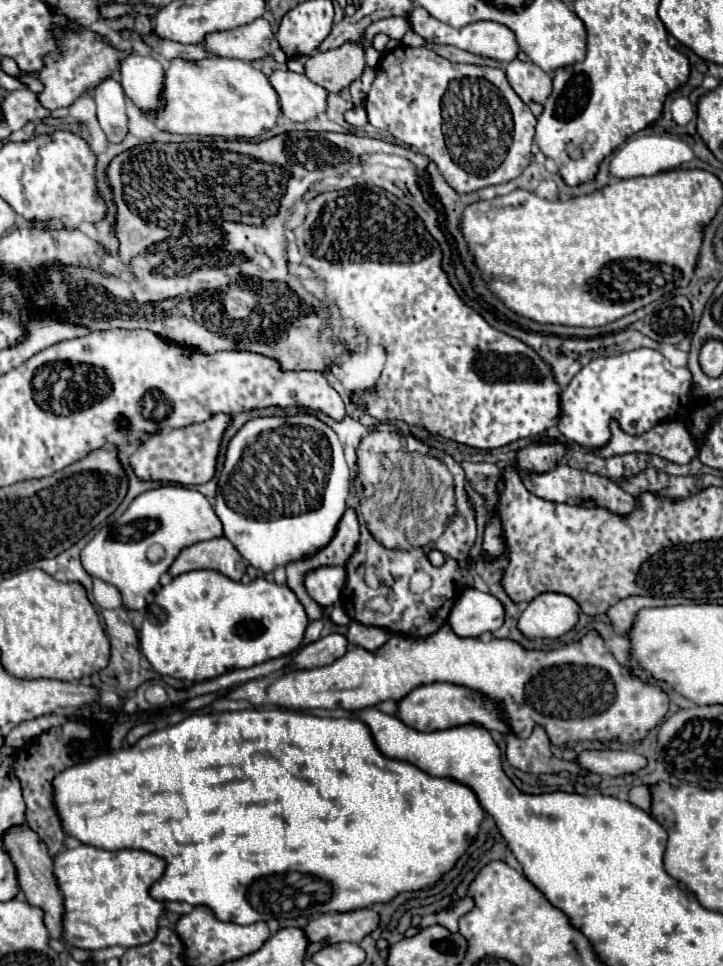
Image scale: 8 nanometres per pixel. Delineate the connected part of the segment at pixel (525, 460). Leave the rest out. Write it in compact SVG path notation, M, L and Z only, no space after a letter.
M531 442L517 452L517 468L531 472L547 472L555 468L555 462L567 452L567 448L559 442L555 444L539 444Z

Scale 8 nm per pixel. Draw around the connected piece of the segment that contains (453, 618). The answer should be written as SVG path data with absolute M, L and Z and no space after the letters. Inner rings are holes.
M467 588L455 600L449 614L449 624L457 636L475 638L483 632L499 630L503 618L505 608L493 594L479 592L477 588Z

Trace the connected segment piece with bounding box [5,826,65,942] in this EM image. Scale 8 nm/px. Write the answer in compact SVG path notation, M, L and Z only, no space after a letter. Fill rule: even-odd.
M21 826L21 828L11 828L5 834L5 850L11 854L11 860L15 862L19 888L23 890L27 902L45 912L45 926L47 926L51 938L63 942L63 916L65 916L63 902L65 900L59 890L57 878L53 874L53 858L49 856L45 842L29 826Z

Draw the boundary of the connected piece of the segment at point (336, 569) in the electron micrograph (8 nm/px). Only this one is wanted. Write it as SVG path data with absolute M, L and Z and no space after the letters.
M321 566L315 570L305 572L303 584L307 594L317 600L323 608L333 606L339 596L341 588L345 586L345 568L343 566Z

